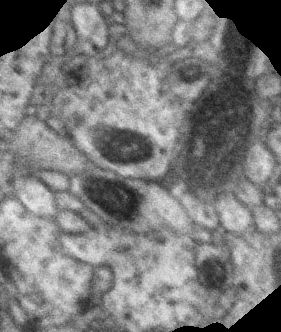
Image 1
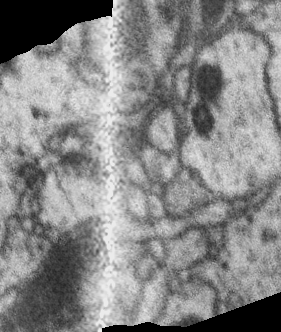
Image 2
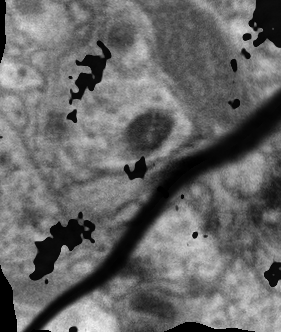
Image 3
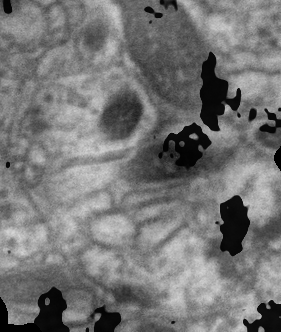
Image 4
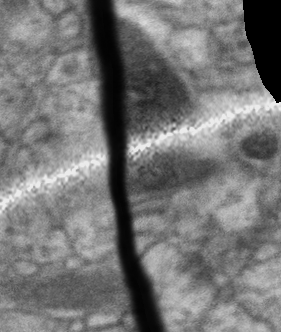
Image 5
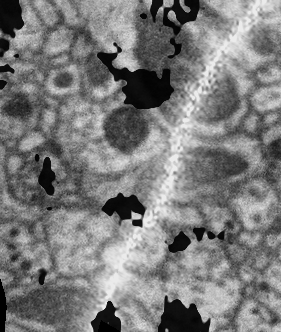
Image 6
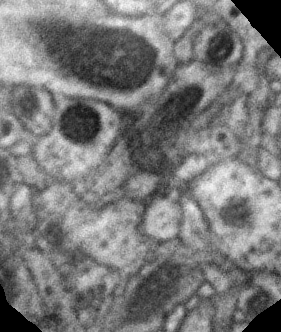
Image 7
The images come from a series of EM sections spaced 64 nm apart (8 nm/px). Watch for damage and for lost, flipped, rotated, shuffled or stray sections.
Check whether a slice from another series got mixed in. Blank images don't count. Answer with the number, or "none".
2

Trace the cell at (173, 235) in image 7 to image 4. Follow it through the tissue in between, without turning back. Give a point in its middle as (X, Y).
(118, 230)

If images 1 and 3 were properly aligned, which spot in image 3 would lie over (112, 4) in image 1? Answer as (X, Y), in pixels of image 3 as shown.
(13, 45)

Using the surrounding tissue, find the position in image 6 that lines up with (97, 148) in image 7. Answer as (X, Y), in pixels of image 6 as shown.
(122, 157)

